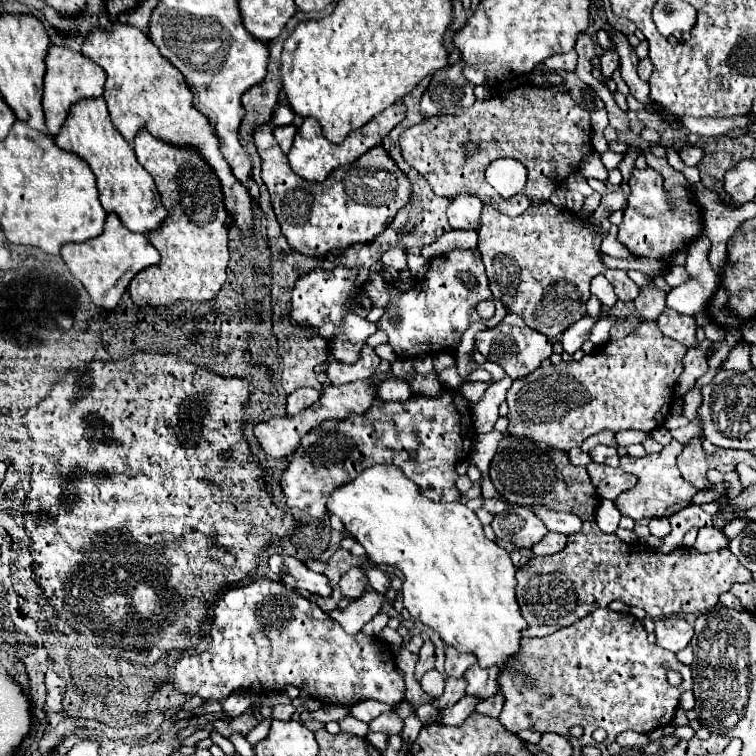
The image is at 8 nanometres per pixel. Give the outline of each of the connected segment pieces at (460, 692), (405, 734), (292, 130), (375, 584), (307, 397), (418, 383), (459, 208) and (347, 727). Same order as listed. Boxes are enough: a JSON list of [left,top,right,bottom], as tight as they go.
[[433,677,465,709],[401,712,423,749],[273,125,297,153],[367,569,389,593],[287,387,319,415],[409,373,443,397],[447,195,483,229],[339,715,369,737]]

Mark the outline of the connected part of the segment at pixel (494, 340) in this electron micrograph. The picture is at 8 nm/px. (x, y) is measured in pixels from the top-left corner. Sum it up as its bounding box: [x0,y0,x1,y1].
[475,323,553,379]

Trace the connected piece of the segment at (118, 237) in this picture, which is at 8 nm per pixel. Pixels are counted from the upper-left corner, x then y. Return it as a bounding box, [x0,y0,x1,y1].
[61,213,159,309]

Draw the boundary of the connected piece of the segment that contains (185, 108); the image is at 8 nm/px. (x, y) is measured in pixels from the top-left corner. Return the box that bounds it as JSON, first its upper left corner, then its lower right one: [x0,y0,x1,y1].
[81,21,253,233]

